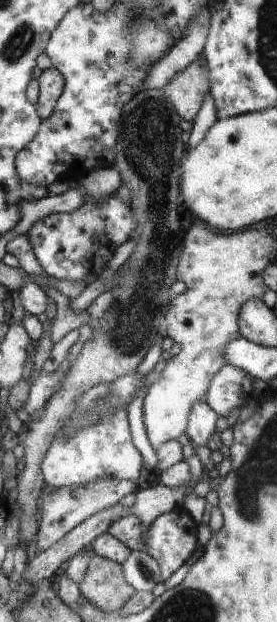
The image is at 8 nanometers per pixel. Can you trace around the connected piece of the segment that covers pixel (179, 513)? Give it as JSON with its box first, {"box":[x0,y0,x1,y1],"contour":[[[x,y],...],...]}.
{"box":[108,505,197,582],"contour":[[[180,505],[156,517],[147,527],[147,531],[143,531],[140,527],[140,520],[135,515],[129,514],[125,518],[113,522],[108,532],[119,541],[124,542],[131,551],[144,551],[153,557],[159,564],[160,577],[163,582],[169,579],[191,557],[191,553],[197,547],[197,525],[191,519],[186,508]]]}

